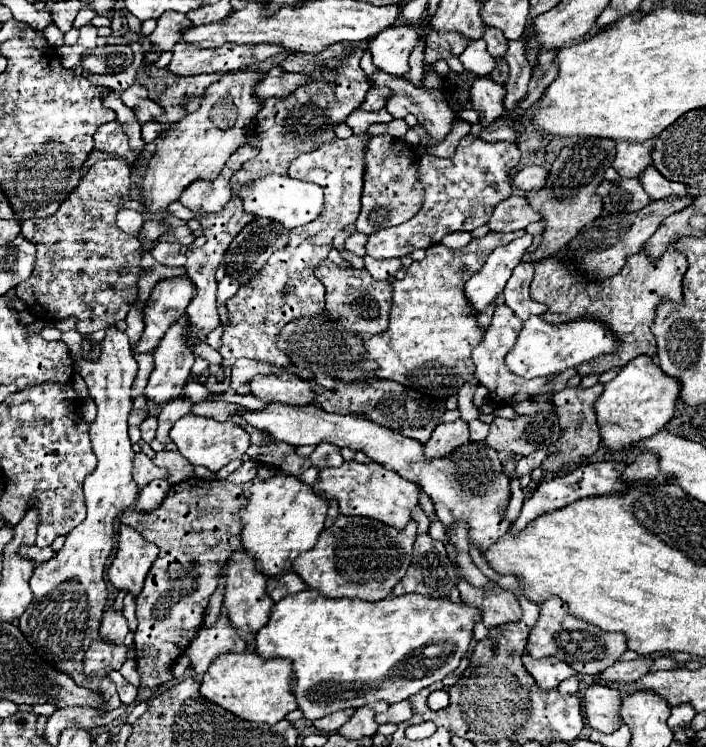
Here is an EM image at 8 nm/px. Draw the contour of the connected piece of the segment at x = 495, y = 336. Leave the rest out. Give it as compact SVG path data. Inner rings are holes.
M506 303L496 305L492 325L486 329L480 345L472 349L472 361L476 365L474 377L478 379L480 385L484 385L488 389L494 405L512 405L512 403L522 403L522 401L550 401L554 397L554 393L542 391L548 385L550 377L524 379L524 377L518 377L516 373L510 373L504 365L504 357L512 349L512 345L516 343L518 333L522 331L522 325L524 325L524 321L518 321L518 317L514 317L514 313L510 311L510 307L506 307Z

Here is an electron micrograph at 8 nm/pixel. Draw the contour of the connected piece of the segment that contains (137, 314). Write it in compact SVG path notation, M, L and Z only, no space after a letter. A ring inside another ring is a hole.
M138 301L132 303L132 309L126 315L126 325L128 325L126 333L128 333L128 337L132 341L132 349L134 349L134 343L140 339L142 329L144 329L144 317L142 317L142 309L138 307Z

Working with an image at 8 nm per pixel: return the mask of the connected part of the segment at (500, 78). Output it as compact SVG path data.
M495 58L496 69L492 71L490 77L497 83L505 84L509 75L509 66L504 58Z

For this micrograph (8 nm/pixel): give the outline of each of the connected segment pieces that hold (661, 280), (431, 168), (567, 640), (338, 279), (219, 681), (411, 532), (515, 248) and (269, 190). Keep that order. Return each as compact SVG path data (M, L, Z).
M676 241L672 247L666 249L666 253L658 259L650 259L646 249L642 253L636 253L626 261L622 267L622 273L616 273L610 277L610 281L580 281L582 273L574 269L574 277L570 277L570 269L562 265L562 253L556 253L554 257L546 257L540 261L534 261L536 273L534 281L530 285L530 293L534 301L546 303L548 311L542 315L548 323L566 323L580 317L600 319L606 325L610 325L612 331L618 333L622 347L618 353L602 355L596 359L590 359L578 367L578 373L604 373L614 367L624 367L624 361L630 361L642 353L654 355L656 353L656 339L650 331L650 325L654 321L654 309L662 299L672 299L682 303L682 279L686 273L686 255L682 255L676 249Z
M466 135L452 159L440 159L424 153L418 161L418 179L424 185L426 197L422 209L406 223L398 227L380 229L372 233L366 243L366 253L374 259L404 257L414 249L428 249L450 231L472 231L480 225L486 225L492 209L510 197L510 169L520 161L520 151L516 143L486 143L474 135Z
M548 597L540 605L540 617L528 635L528 653L534 659L558 657L580 675L602 673L608 665L616 663L626 649L626 637L622 633L606 633L602 629L594 629L594 625L590 623L572 617L568 613L568 605L560 597Z
M328 259L322 261L314 273L326 287L326 313L330 313L332 321L338 321L338 325L354 333L376 335L386 331L392 301L390 281L374 281L366 269L340 269Z
M252 651L224 653L204 673L200 693L236 717L274 725L298 707L292 695L292 677L292 663L288 659L262 659Z
M340 515L332 527L324 529L318 543L296 557L292 563L292 571L302 577L302 581L310 587L322 593L324 597L340 599L362 599L362 601L380 601L392 593L392 587L404 577L410 559L412 559L412 545L416 541L416 521L410 521L402 531L394 533L378 533L378 521L368 517L356 517L356 515Z
M522 235L510 241L508 245L496 247L488 255L484 267L474 277L468 279L468 283L464 285L464 295L476 315L482 313L490 303L494 303L494 299L502 293L504 285L512 275L512 269L520 263L530 243L532 243L532 237Z
M268 175L264 179L258 179L258 181L242 187L240 197L244 201L246 213L254 213L258 217L274 219L288 229L294 229L294 227L300 227L300 225L306 225L306 223L318 219L322 209L324 209L322 187L308 183L308 181L282 177L282 175Z

